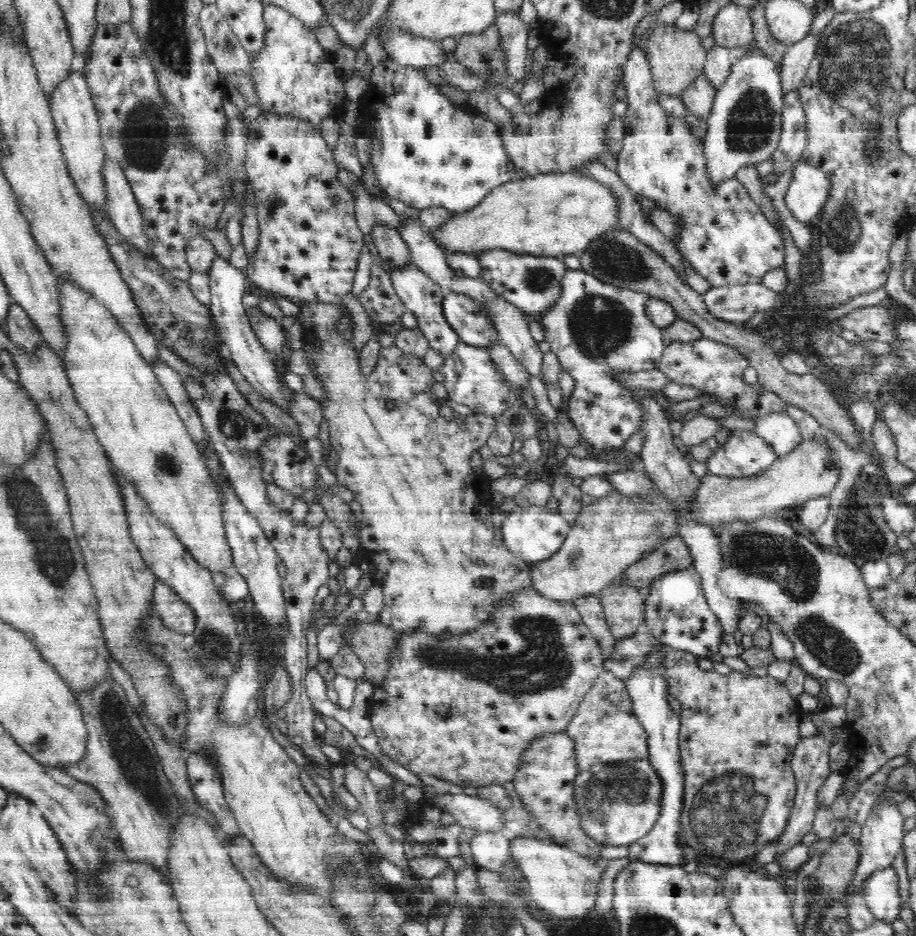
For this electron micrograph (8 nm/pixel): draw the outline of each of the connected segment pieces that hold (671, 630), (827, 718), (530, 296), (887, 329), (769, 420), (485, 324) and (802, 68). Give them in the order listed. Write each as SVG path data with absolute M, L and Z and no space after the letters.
M694 568L672 571L659 576L645 600L644 627L661 644L690 652L696 657L710 657L719 652L723 640L723 626L708 606L702 578Z
M830 707L827 711L815 713L811 716L814 724L818 726L818 734L810 736L810 738L802 737L794 748L792 760L790 760L790 767L795 774L795 783L797 791L795 794L795 804L792 808L788 824L784 832L777 840L777 856L780 858L788 848L792 848L795 844L800 843L802 837L812 831L812 826L817 811L818 790L828 775L830 769L828 766L828 750L834 743L832 728L834 726L845 726L847 714L844 707Z
M484 251L478 258L481 275L498 295L520 307L529 316L548 310L558 298L563 272L567 269L560 257L512 254L512 251Z
M889 296L876 305L854 309L835 322L840 328L853 331L861 340L892 344L892 340L896 340L892 331L896 325L896 308L892 300L894 297Z
M784 413L760 415L755 420L754 431L780 457L790 454L791 451L794 451L803 442L796 421L790 415Z
M446 291L442 308L448 324L462 342L482 348L500 343L487 304L484 306L466 294Z
M810 34L806 39L787 48L782 66L779 67L780 85L784 96L800 87L819 46L820 34L817 36Z

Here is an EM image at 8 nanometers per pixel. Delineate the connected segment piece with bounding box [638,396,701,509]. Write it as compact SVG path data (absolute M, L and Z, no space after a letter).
M654 397L642 398L642 411L644 411L644 422L638 428L642 432L643 444L640 452L642 458L642 466L646 472L652 477L652 482L657 486L664 496L668 496L672 504L678 505L680 509L684 509L689 505L692 496L696 496L696 488L700 486L701 478L692 472L692 467L682 455L682 453L674 446L672 440L672 431L669 422L664 417L664 410L658 405Z

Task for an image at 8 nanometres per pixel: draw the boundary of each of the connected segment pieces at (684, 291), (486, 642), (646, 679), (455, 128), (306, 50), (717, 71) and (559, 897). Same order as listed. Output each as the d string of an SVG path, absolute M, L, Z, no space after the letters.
M622 228L606 230L585 248L581 268L593 274L598 280L617 286L618 290L628 289L665 300L673 306L679 319L695 325L704 337L736 347L738 352L748 357L750 366L757 372L758 383L762 388L775 392L784 402L809 412L825 430L832 430L852 450L860 450L862 433L859 427L854 425L848 411L838 403L824 381L812 372L800 376L786 371L780 362L780 354L772 350L766 338L740 325L713 318L707 311L708 307L704 303L703 296L684 281L684 278L676 275L678 271L672 269L672 265L664 257L658 255L631 232Z
M532 588L522 589L512 598L502 598L500 602L494 602L488 621L480 624L480 628L475 631L463 632L456 636L448 633L442 638L424 632L423 629L403 632L400 640L396 642L396 648L390 653L388 674L384 680L375 685L373 697L370 699L370 703L374 703L374 708L376 704L380 704L380 710L374 710L370 706L367 710L382 753L386 753L392 761L404 765L412 771L412 774L426 774L426 776L434 776L458 786L472 786L476 789L491 784L504 784L515 778L515 772L518 771L519 764L522 762L523 752L527 751L536 739L563 731L568 726L584 695L592 688L593 682L604 670L603 662L603 650L592 636L591 630L583 623L583 617L572 602L550 600Z
M654 649L652 654L646 654L641 663L632 669L630 677L625 682L626 690L632 699L632 711L640 726L648 733L648 762L662 786L661 808L656 824L642 839L638 839L628 847L628 857L632 861L642 861L650 864L686 867L682 854L682 836L680 836L680 819L684 808L684 773L679 747L680 715L675 714L668 703L669 684L664 677L665 652Z
M387 58L384 63L374 65L374 68L372 68L372 76L368 76L367 82L370 84L368 96L376 96L376 111L374 113L376 115L376 125L370 129L359 128L359 132L366 133L371 138L372 170L376 173L377 184L381 187L381 191L390 199L396 198L396 200L401 200L407 206L420 210L428 207L443 206L446 210L454 212L454 214L464 213L474 208L477 204L480 204L486 195L495 191L502 184L508 184L512 180L516 180L514 171L517 168L505 151L504 141L501 139L501 128L478 114L476 112L476 106L472 108L468 103L453 105L447 97L440 93L440 86L433 85L432 80L428 80L428 76L425 76L424 70L419 67L403 66Z
M267 3L262 10L265 44L260 56L252 62L250 72L256 84L255 92L268 114L282 114L282 118L302 118L320 124L336 110L342 112L347 100L345 80L338 78L331 53L324 50L315 34L299 18L284 8Z
M755 44L746 48L725 48L716 45L707 53L702 75L712 87L718 89L726 82L732 66L756 48Z
M516 837L509 840L509 853L528 881L531 900L544 912L554 914L562 920L582 918L595 909L599 880L603 878L604 869L607 867L606 858L580 856L558 843Z

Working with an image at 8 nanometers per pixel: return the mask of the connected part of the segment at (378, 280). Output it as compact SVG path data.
M378 261L372 264L369 283L358 299L371 320L380 323L392 324L408 311L394 290L390 273Z

